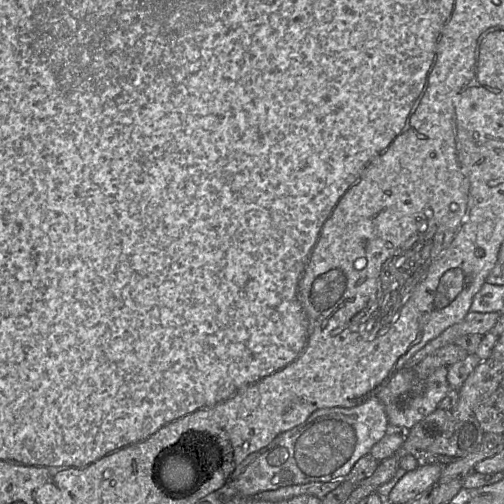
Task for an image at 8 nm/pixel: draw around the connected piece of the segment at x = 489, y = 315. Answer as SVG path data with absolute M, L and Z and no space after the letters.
M469 311L465 318L443 331L439 336L429 341L424 347L418 350L408 361L405 367L414 367L437 349L452 344L460 336L467 334L480 334L484 336L496 324L500 317L499 312L472 312Z

